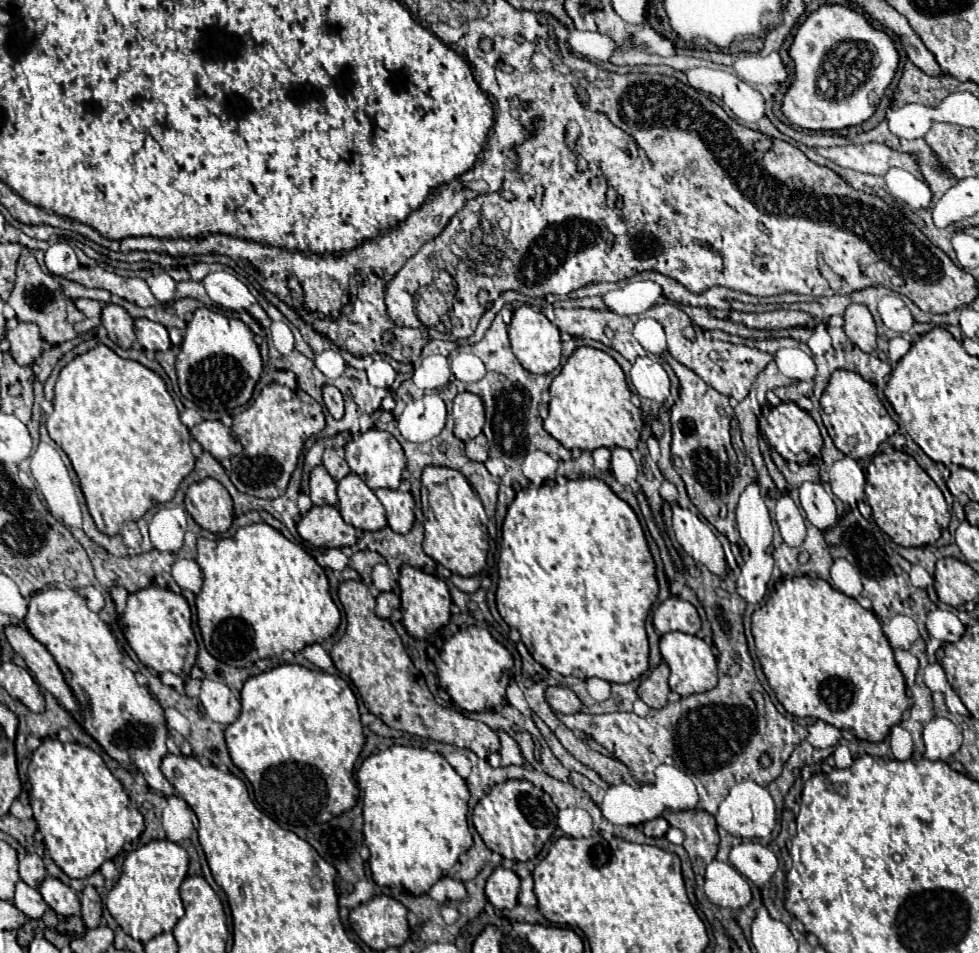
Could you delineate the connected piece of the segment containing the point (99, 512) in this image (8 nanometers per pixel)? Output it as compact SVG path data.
M104 344L62 368L56 382L54 412L46 420L46 428L50 438L68 454L96 528L106 536L120 534L122 524L140 520L154 504L170 502L180 482L194 470L196 458L190 450L190 432L180 422L164 380L146 366L120 358Z

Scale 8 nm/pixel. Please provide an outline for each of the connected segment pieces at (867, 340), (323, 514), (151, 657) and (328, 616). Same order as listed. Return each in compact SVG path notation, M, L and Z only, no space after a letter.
M850 304L846 308L844 332L862 352L876 350L876 326L874 326L872 314L868 312L866 306Z
M312 506L298 522L298 534L318 548L356 544L356 530L346 524L334 506Z
M142 588L128 596L126 610L122 614L124 636L140 662L158 674L172 672L180 678L188 678L198 658L198 642L192 630L192 614L184 596L164 588Z
M268 524L244 526L232 538L198 538L198 566L204 574L202 592L196 596L204 646L214 658L228 666L244 668L246 664L282 654L284 650L300 652L310 644L322 644L340 624L340 610L330 596L330 584L322 566Z

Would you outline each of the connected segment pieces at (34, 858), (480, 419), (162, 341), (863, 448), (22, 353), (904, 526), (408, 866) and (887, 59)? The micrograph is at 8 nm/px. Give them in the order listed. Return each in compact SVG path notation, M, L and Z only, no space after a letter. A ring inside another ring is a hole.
M26 854L20 860L20 878L30 888L38 888L42 884L42 880L46 878L46 870L44 870L44 862L38 854Z
M462 392L454 398L454 436L468 442L482 432L484 426L484 404L480 396L472 392Z
M138 318L134 322L134 334L138 338L138 344L148 352L166 352L170 348L168 330L148 318Z
M836 370L832 374L820 398L820 416L836 448L854 460L870 458L878 446L898 430L898 424L890 418L878 400L874 384L864 380L858 372L850 370Z
M18 324L18 328L8 330L6 338L10 342L10 354L20 366L30 366L44 350L44 340L36 324Z
M906 452L876 454L866 470L866 496L874 522L900 546L934 544L950 524L944 494Z
M414 746L386 748L360 764L356 782L364 792L364 844L370 850L368 864L378 886L402 886L422 896L472 846L466 820L468 786L438 752Z
M822 6L812 12L798 26L788 54L794 60L794 76L782 98L780 110L790 120L790 124L804 130L840 130L862 124L874 114L898 68L898 52L892 38L886 36L886 32L872 28L862 14L846 6Z

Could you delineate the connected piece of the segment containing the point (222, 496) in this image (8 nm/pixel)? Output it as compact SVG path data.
M202 480L188 488L184 498L188 514L212 534L224 534L232 526L232 498L218 480Z

